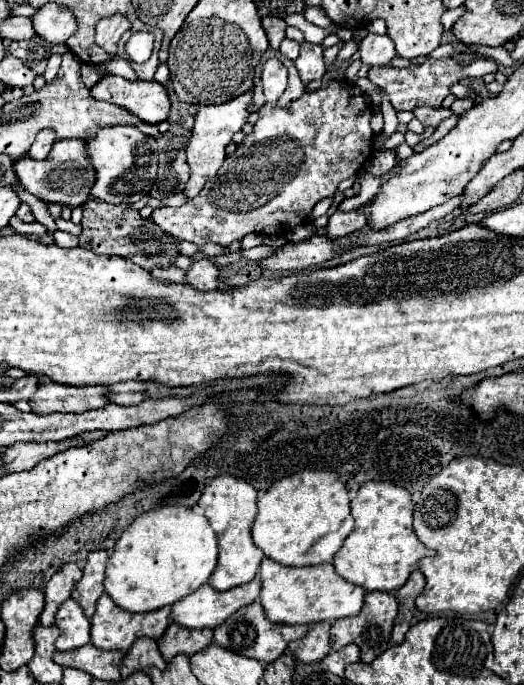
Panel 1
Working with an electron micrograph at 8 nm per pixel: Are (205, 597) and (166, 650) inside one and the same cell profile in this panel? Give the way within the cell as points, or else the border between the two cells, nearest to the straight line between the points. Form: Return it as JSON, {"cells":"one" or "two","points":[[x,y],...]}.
{"cells":"two","points":[[171,621],[178,623],[183,627],[188,627],[189,629],[209,628],[214,630]]}

